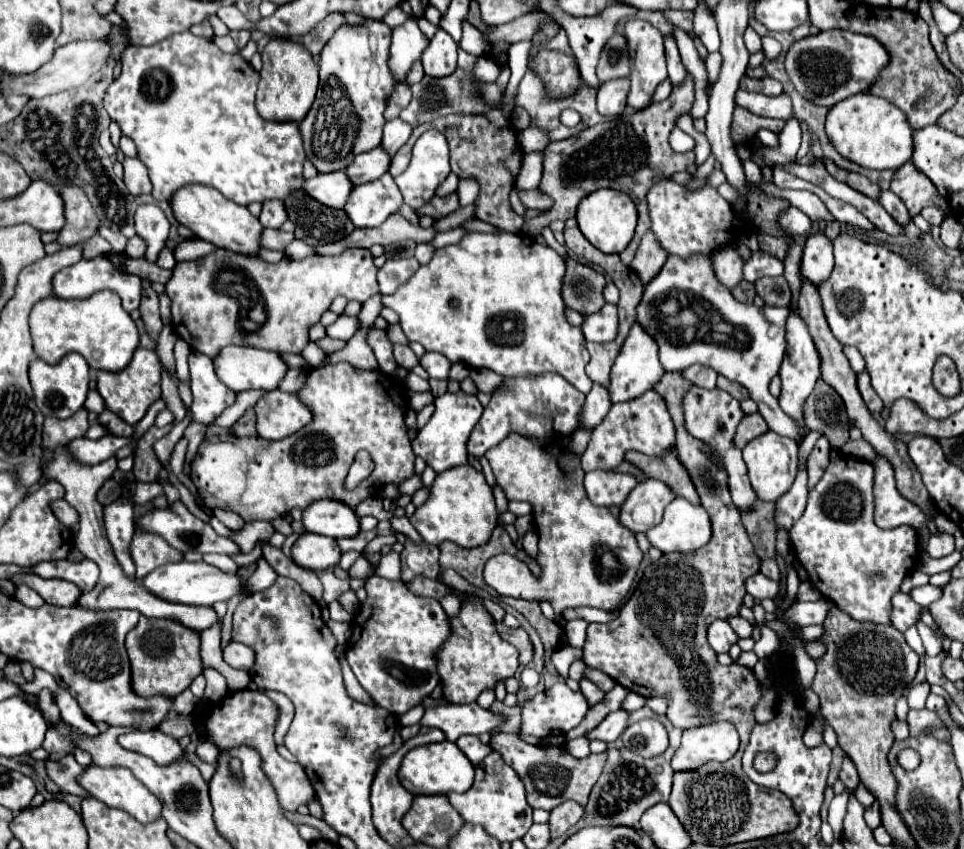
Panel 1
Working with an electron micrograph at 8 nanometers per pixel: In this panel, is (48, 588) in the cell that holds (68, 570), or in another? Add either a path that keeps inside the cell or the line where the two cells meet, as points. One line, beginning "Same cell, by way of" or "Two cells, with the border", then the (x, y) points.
Two cells, with the border (23, 571), (36, 573), (45, 579), (66, 579), (78, 585), (84, 592)

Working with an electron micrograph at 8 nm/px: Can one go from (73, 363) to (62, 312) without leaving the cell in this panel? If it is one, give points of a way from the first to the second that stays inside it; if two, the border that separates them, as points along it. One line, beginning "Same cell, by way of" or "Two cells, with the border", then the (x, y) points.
Two cells, with the border (35, 357), (42, 359), (49, 365), (56, 365), (69, 353), (80, 353), (87, 360), (92, 372)

